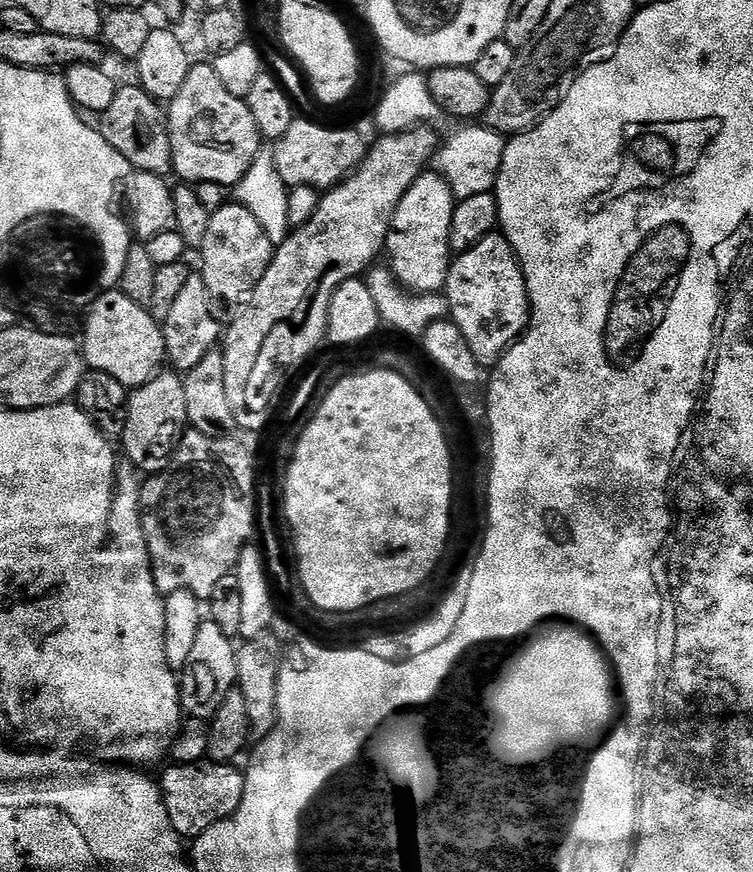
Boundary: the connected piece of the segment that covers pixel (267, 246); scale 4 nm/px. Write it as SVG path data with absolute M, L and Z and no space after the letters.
M226 202L217 212L212 213L210 226L206 230L206 242L198 249L198 256L204 265L198 268L204 277L208 294L213 301L239 305L252 295L252 291L262 282L262 274L272 261L274 245L266 238L266 230L258 223L258 218L250 214L242 205Z

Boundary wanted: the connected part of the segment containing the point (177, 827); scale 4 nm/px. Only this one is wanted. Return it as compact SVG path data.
M201 762L199 764L177 764L164 772L164 777L159 777L160 792L164 795L166 814L170 814L170 822L174 830L182 838L195 838L210 830L218 822L222 822L228 816L233 816L242 802L244 793L245 773L236 769L235 763L218 764L215 762Z

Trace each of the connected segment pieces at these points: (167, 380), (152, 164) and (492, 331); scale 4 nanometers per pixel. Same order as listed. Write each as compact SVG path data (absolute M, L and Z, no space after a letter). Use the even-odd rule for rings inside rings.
M162 370L150 382L133 389L128 397L126 426L120 437L129 462L143 474L161 472L172 461L187 429L187 421L184 382L178 372Z
M135 83L132 84L126 85L125 88L124 85L117 87L114 102L104 112L99 113L98 127L102 138L106 138L106 142L110 142L110 146L114 146L114 150L118 150L118 154L122 154L122 158L126 158L126 162L130 162L135 171L158 174L165 178L171 177L173 175L172 151L170 150L170 134L165 109L153 96L146 94L143 88Z
M502 234L482 238L470 250L459 253L448 265L446 285L450 319L462 330L470 354L481 369L491 370L528 328L528 287L520 261Z

